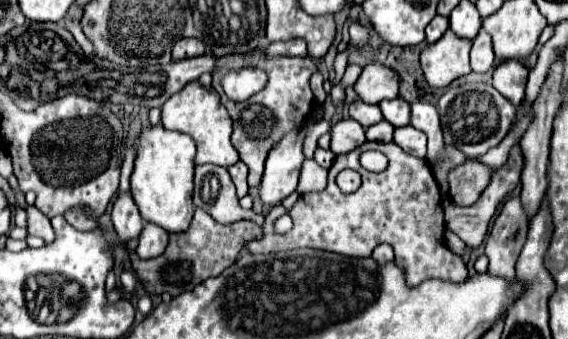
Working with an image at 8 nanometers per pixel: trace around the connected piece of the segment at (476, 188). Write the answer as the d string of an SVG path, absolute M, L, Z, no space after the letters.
M467 160L466 164L454 168L448 176L450 198L458 206L472 206L490 182L490 167L476 161Z

